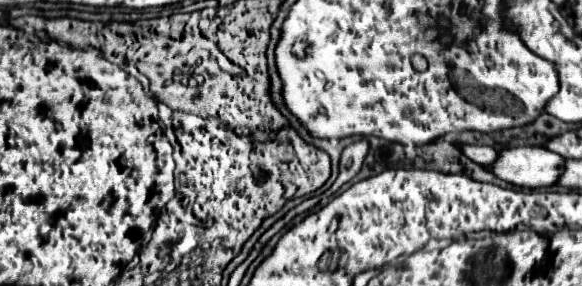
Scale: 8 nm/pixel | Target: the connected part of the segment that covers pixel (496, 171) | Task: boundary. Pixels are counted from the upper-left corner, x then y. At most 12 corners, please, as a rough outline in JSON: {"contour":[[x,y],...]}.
{"contour":[[542,146],[502,148],[486,168],[524,188],[552,186],[564,158]]}

